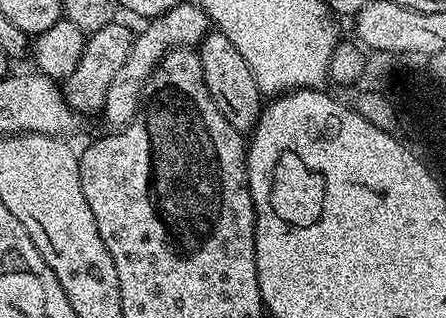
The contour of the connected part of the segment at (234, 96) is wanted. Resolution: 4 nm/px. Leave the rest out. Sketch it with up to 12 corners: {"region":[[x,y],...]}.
{"region":[[215,28],[199,43],[203,83],[241,132],[263,112],[249,64]]}

